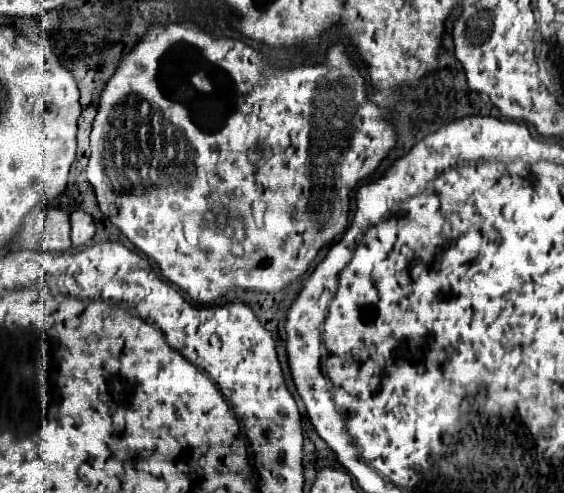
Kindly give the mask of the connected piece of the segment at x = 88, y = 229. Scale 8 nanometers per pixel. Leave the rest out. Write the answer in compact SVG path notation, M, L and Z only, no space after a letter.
M75 210L71 212L71 242L75 248L85 246L95 234L95 222L91 218L91 214L83 212L83 210Z

